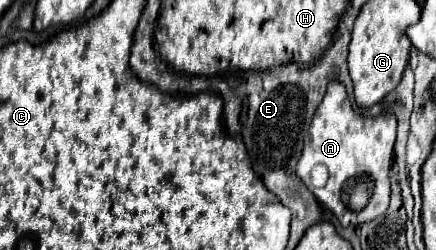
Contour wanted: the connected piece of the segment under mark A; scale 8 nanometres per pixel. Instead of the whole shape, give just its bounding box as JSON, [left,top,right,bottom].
[297,83,397,227]

